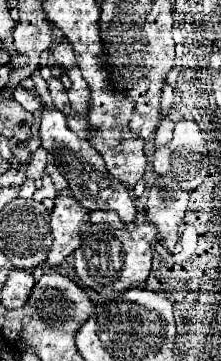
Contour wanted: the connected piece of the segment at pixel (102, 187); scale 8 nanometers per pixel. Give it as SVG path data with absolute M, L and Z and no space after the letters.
M43 104L43 118L41 118L39 134L41 134L41 146L53 154L55 166L69 182L71 194L81 204L85 204L87 210L113 210L119 214L119 218L125 224L131 224L135 220L137 210L133 206L131 190L123 186L119 180L115 180L111 172L107 172L103 156L99 156L99 152L95 152L95 148L91 148L87 140L79 138L75 132L67 128L65 116L59 110L47 110L47 106Z

